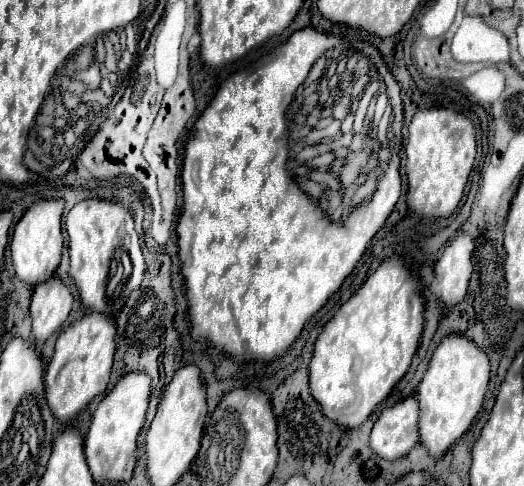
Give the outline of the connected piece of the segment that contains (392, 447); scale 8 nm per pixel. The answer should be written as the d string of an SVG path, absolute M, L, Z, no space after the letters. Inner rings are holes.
M410 396L382 410L370 434L370 448L384 460L396 460L406 456L418 440L418 400Z

